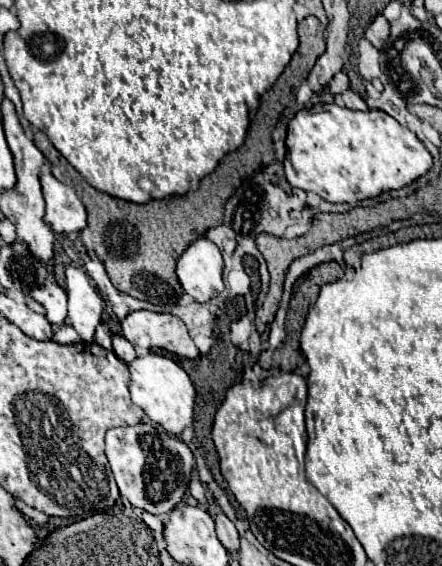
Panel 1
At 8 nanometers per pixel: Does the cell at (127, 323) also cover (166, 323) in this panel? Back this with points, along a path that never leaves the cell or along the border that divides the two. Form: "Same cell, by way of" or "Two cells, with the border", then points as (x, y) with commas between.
Same cell, by way of (147, 325)

